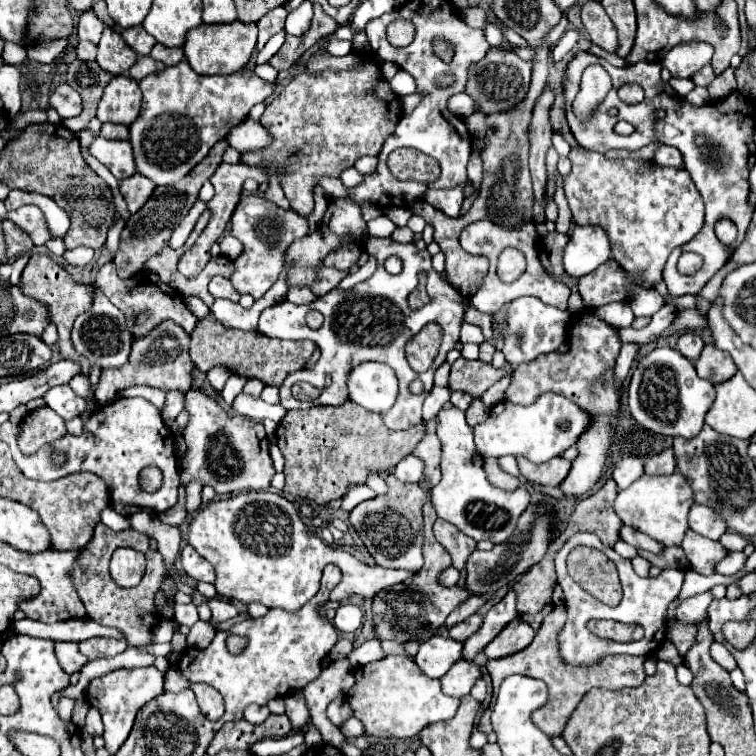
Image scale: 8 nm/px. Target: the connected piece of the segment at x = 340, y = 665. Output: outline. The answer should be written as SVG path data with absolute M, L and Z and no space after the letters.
M348 657L332 661L328 667L324 667L324 671L320 673L320 677L310 683L304 689L304 697L310 709L310 717L312 723L318 727L318 731L324 737L324 743L330 743L334 747L340 747L344 741L342 731L332 725L326 717L326 707L330 701L334 701L336 697L344 697L346 691L354 685L354 673L352 673L352 663Z

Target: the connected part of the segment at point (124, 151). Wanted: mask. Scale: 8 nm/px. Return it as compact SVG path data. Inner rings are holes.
M98 137L98 139L92 141L88 151L104 167L108 167L110 173L118 181L136 173L136 163L134 163L134 157L132 157L132 147L130 147L128 141L110 141L110 139Z

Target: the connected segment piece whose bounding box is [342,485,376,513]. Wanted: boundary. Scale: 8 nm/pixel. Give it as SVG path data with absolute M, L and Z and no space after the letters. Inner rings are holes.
M354 485L354 487L350 487L348 495L344 495L342 509L344 509L344 512L349 513L350 509L354 509L358 503L374 499L374 497L376 497L376 493L368 485Z

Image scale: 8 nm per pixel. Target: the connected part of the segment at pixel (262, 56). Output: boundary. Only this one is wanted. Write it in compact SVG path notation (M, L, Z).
M280 31L280 33L272 35L272 39L270 39L270 41L264 45L264 49L262 49L262 51L258 51L256 63L258 63L258 65L262 65L262 63L266 63L266 61L268 61L272 55L276 55L276 51L282 47L284 39L286 39L286 31Z

